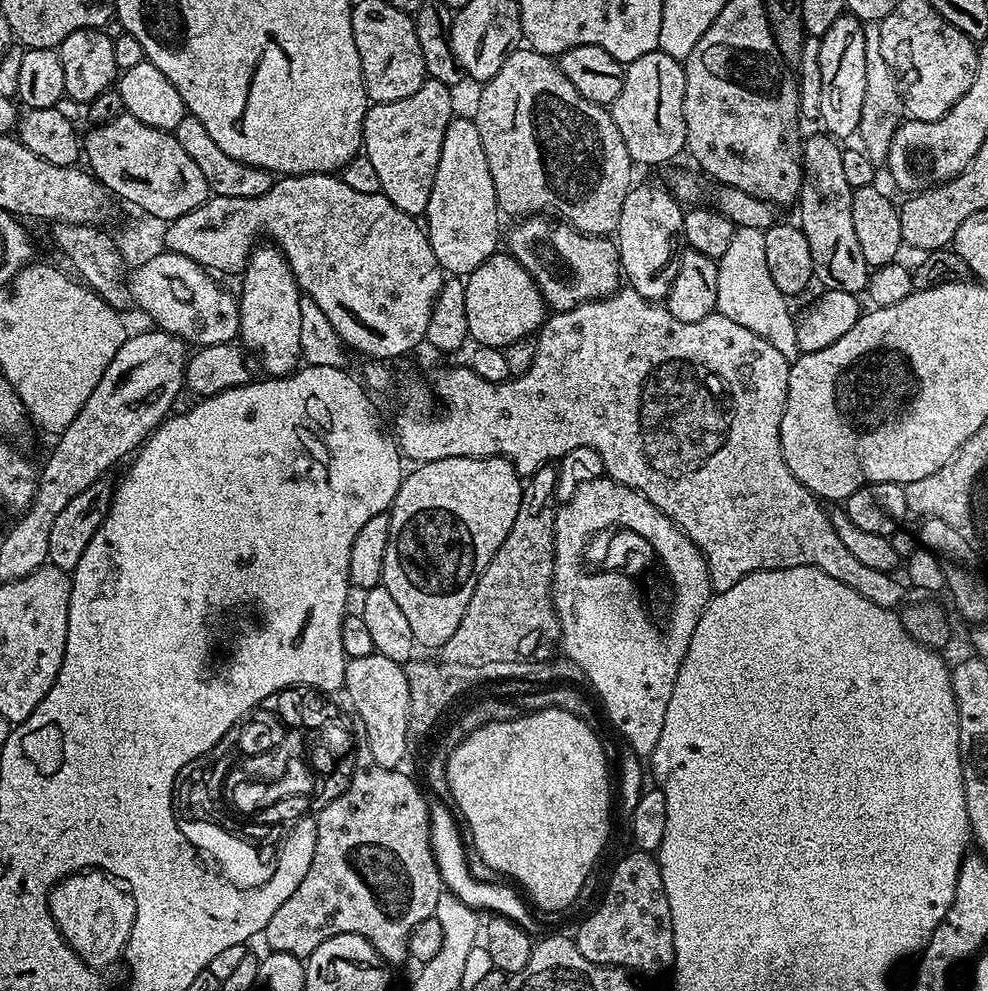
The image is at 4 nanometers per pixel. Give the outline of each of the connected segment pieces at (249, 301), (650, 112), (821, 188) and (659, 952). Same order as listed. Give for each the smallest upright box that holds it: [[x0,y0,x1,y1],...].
[[238,247,302,378],[610,50,688,165],[798,134,870,293],[574,850,674,972]]

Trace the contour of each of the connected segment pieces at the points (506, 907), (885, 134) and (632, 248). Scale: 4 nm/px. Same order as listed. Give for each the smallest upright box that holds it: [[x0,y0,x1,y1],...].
[[428,802,536,934],[858,23,906,166],[614,183,684,302]]

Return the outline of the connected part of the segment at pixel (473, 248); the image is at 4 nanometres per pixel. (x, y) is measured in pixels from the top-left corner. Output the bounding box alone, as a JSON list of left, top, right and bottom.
[426,115,502,278]

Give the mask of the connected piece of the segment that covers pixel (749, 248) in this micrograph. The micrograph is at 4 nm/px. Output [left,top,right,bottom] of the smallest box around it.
[716,227,801,362]

